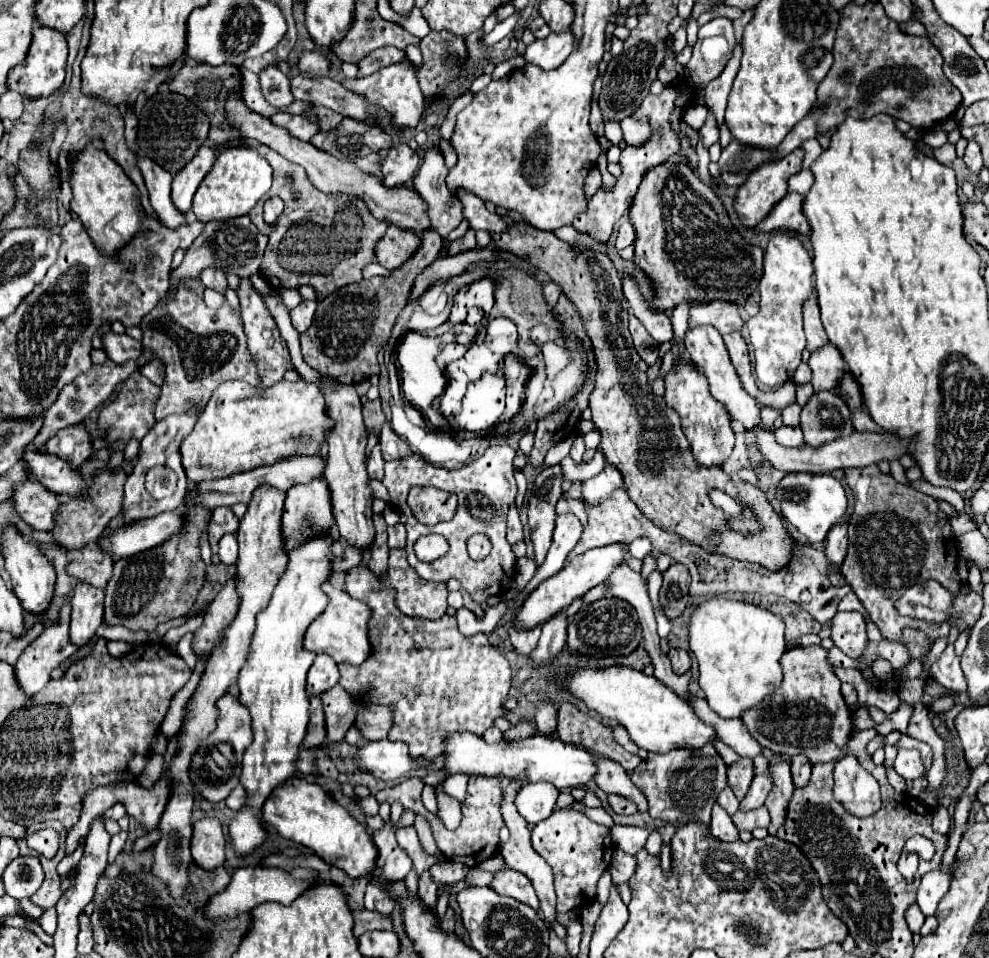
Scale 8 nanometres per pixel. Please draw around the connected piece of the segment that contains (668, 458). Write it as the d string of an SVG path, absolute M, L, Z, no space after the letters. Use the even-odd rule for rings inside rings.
M515 223L509 227L509 233L501 233L501 237L493 235L493 243L499 249L523 257L537 269L545 271L553 283L559 285L561 293L575 305L597 363L595 389L589 395L589 409L593 413L591 421L601 433L599 449L603 451L607 465L613 465L623 475L623 487L641 513L663 531L675 533L681 539L717 555L757 563L775 571L785 569L791 563L795 541L789 535L781 513L771 507L759 487L729 479L729 475L717 465L705 467L697 463L693 459L691 445L681 431L679 415L665 403L665 397L657 397L651 391L647 381L649 365L641 361L633 347L627 329L629 313L621 291L621 277L617 275L611 259L601 251L587 251L577 257L565 241L527 223ZM711 489L719 489L733 497L743 509L751 509L759 521L759 531L751 535L733 531L729 527L729 517L711 503ZM713 533L721 535L715 549L711 549L709 541Z

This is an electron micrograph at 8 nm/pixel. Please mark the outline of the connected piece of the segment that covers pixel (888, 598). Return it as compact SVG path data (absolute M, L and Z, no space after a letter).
M877 465L843 469L843 473L853 491L855 509L849 519L849 547L841 573L853 593L861 599L881 635L889 641L897 641L905 625L913 625L929 633L933 639L947 637L951 627L949 621L927 623L901 617L895 611L895 601L897 595L903 595L911 587L911 579L915 579L915 575L927 575L929 579L939 581L951 595L959 591L959 551L949 517L939 509L933 497L897 483L891 475L881 473Z

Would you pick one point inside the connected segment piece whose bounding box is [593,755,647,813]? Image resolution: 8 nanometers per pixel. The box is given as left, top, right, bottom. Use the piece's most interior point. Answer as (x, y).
(611, 778)

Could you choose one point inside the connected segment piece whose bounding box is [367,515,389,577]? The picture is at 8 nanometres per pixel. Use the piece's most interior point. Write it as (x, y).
(378, 563)

